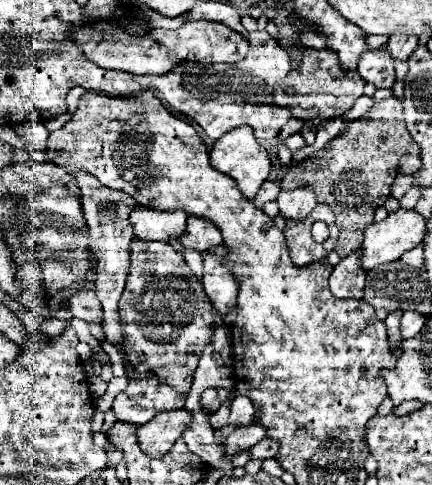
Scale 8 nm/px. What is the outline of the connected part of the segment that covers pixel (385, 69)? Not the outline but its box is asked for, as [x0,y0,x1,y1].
[358,47,394,89]

